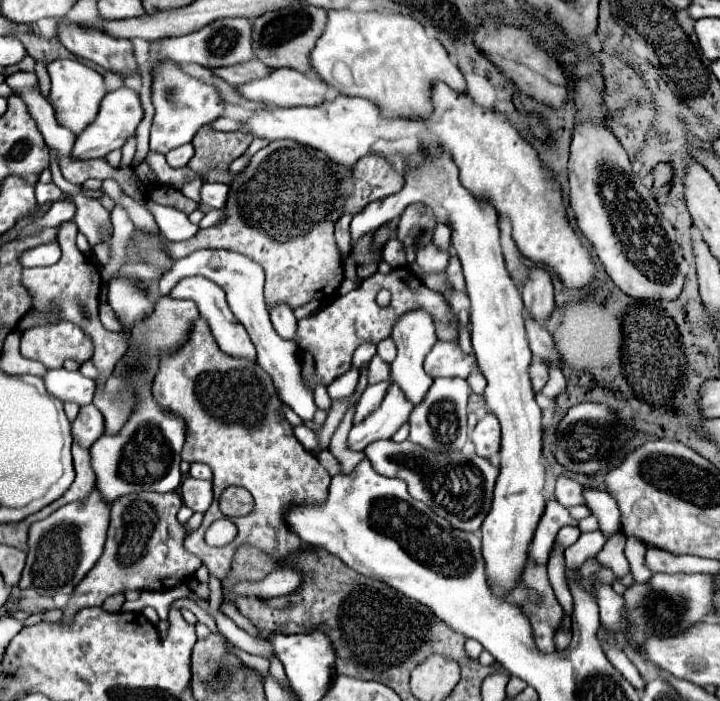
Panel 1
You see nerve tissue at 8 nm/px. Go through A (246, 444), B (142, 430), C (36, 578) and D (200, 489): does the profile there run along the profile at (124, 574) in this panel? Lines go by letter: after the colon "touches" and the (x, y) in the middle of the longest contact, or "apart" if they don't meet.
A: touches (189, 551)
B: touches (144, 490)
C: touches (101, 553)
D: touches (180, 496)

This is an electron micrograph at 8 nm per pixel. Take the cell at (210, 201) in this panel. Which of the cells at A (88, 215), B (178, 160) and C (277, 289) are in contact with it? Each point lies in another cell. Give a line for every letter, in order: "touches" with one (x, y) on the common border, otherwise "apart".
A: apart
B: apart
C: touches (227, 197)

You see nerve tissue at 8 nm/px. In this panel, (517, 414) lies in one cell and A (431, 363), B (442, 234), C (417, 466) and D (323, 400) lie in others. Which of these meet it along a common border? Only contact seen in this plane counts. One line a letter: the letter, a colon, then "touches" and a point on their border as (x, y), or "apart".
A: touches (475, 358)
B: touches (450, 231)
C: touches (492, 497)
D: apart

